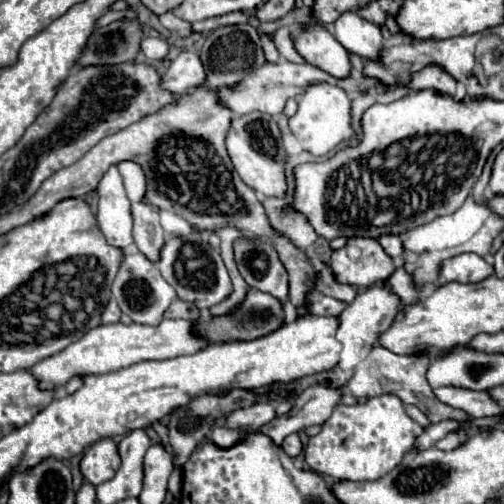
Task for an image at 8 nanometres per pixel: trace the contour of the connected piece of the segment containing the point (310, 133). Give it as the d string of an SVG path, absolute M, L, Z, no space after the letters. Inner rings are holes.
M319 83L319 85L309 87L299 97L299 109L289 119L289 129L293 131L297 141L303 145L303 149L311 151L313 155L327 155L341 141L353 137L353 129L349 123L351 121L349 111L351 111L351 101L341 87Z

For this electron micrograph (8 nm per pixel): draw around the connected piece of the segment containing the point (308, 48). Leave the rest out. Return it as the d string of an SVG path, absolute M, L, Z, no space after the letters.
M311 23L293 35L297 53L309 63L315 65L339 79L351 73L349 51L331 35L329 29Z

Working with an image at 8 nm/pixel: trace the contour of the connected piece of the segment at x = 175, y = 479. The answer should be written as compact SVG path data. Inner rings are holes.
M175 467L173 473L171 473L171 477L169 477L169 491L171 491L173 497L177 497L179 491L181 491L181 475L183 475L181 467Z

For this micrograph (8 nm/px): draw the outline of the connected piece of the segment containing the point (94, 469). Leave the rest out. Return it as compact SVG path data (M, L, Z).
M101 439L85 451L81 459L81 473L89 483L99 485L103 481L109 481L117 473L119 465L121 457L117 443L113 439Z

